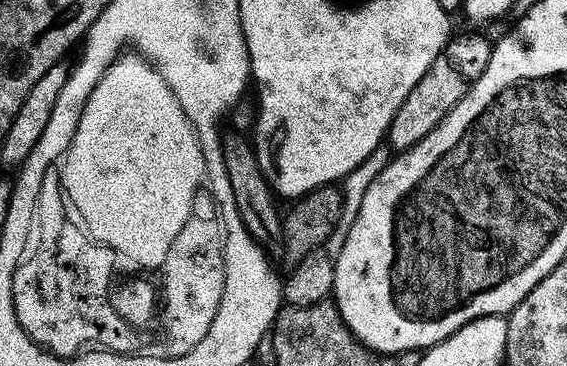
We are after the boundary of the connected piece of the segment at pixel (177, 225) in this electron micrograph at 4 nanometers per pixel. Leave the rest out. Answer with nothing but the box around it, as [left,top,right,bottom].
[58,53,206,270]

